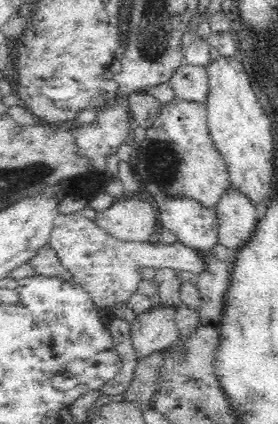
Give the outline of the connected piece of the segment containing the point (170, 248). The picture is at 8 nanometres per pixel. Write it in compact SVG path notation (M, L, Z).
M80 212L58 214L47 245L58 255L61 264L72 274L73 280L88 292L95 306L111 307L116 302L125 302L137 291L141 279L138 269L141 267L174 268L194 275L206 267L205 261L197 251L180 243L162 245L162 243L124 243L106 233L95 221L84 217Z

